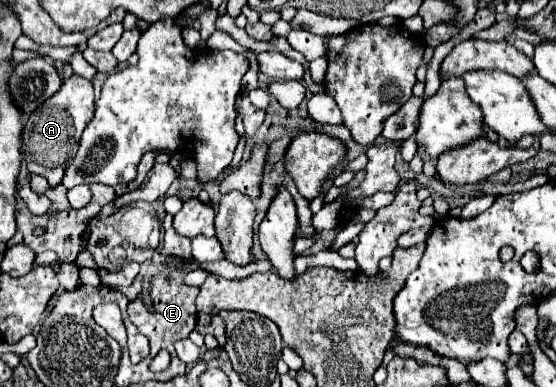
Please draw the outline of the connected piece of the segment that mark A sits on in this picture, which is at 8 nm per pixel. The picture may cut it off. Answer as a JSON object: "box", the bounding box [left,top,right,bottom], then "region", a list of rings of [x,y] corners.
{"box":[22,74,94,188],"region":[[[74,74],[72,78],[62,82],[62,88],[58,90],[56,96],[48,98],[42,106],[38,106],[30,114],[30,118],[24,126],[22,150],[24,150],[26,168],[30,170],[30,174],[44,176],[52,188],[60,186],[66,166],[76,158],[82,132],[88,126],[88,122],[92,120],[92,116],[94,116],[92,82]]]}

